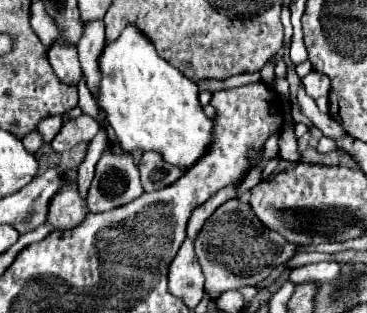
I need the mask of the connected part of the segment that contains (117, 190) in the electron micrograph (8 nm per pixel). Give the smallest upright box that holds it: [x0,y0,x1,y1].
[87,141,143,213]

